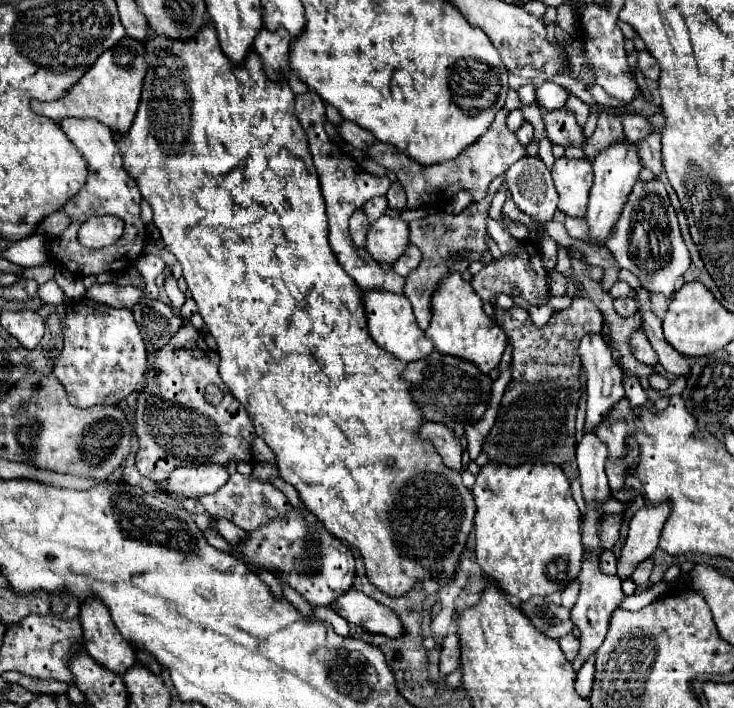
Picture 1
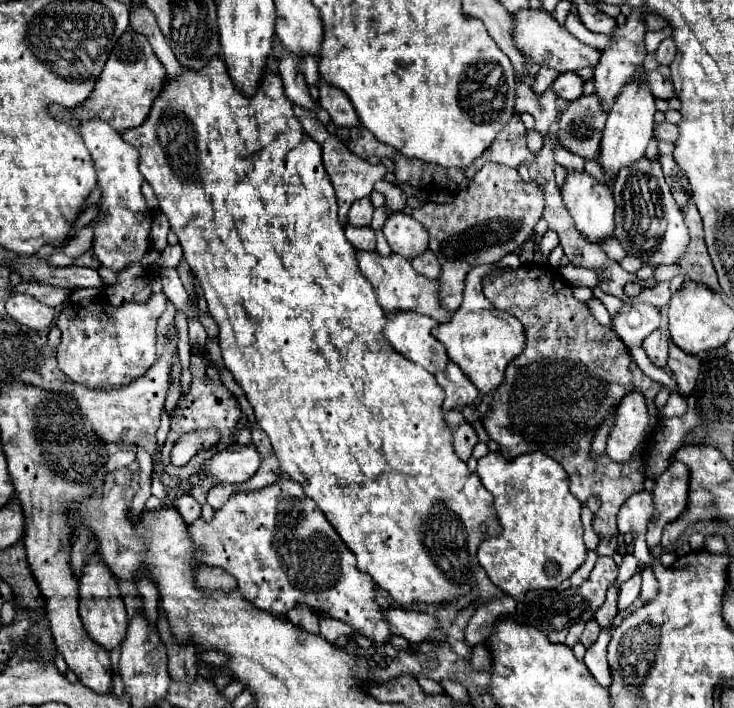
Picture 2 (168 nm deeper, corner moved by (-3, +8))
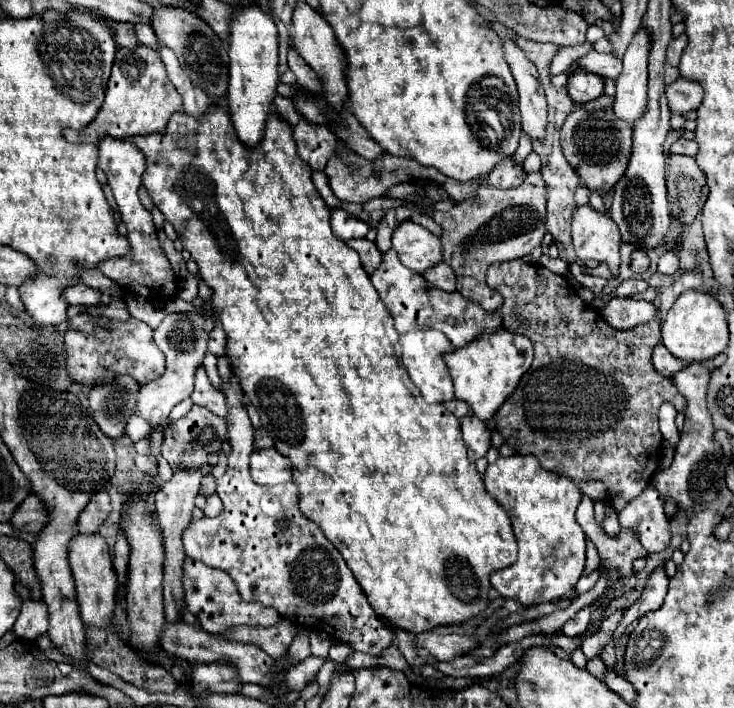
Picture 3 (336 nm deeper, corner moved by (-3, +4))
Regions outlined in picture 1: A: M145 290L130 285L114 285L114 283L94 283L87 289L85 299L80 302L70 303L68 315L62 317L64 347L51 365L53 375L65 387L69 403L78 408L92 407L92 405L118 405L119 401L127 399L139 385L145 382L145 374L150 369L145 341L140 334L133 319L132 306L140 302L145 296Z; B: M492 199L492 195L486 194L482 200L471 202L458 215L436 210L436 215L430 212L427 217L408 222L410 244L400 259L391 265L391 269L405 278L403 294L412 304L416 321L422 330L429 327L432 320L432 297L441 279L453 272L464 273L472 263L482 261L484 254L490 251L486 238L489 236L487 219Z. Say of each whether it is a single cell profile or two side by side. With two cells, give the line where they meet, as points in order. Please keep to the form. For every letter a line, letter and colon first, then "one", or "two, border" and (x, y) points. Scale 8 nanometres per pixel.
A: two, border (86, 298), (112, 307), (130, 309)
B: two, border (410, 244), (412, 243), (420, 251), (421, 257), (417, 266), (404, 277)

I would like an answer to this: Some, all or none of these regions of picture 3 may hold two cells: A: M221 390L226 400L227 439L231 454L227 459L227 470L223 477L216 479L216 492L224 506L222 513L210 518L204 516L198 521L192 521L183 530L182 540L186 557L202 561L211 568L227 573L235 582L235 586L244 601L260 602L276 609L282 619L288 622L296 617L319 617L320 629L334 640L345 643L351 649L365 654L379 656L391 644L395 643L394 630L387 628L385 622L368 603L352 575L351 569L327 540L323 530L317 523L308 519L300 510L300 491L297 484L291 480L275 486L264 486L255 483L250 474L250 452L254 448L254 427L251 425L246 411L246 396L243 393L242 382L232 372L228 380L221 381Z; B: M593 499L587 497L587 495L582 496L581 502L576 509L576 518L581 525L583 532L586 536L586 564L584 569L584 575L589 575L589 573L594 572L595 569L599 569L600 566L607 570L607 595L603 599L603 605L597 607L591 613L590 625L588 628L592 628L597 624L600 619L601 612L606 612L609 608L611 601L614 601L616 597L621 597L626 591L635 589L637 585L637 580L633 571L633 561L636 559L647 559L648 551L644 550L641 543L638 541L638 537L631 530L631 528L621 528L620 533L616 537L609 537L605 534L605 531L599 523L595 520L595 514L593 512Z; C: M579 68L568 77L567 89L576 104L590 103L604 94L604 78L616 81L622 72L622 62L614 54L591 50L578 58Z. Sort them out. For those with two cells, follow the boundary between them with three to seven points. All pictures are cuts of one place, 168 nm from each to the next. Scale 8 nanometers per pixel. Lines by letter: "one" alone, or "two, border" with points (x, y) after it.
A: one
B: two, border (586, 538), (596, 548), (600, 565)
C: two, border (579, 67), (597, 72), (603, 78)

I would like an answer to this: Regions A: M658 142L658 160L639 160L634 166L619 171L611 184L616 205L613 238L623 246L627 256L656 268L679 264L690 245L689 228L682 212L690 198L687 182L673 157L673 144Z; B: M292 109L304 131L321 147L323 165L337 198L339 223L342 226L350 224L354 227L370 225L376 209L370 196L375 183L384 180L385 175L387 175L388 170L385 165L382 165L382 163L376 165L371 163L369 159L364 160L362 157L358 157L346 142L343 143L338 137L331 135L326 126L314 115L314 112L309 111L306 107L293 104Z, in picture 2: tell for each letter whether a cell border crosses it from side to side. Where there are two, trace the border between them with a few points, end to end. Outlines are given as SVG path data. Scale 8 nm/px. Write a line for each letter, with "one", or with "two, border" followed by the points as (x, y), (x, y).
A: two, border (658, 160), (657, 162), (661, 168), (664, 181), (681, 210)
B: two, border (369, 196), (362, 196), (350, 205), (347, 211), (348, 223)

